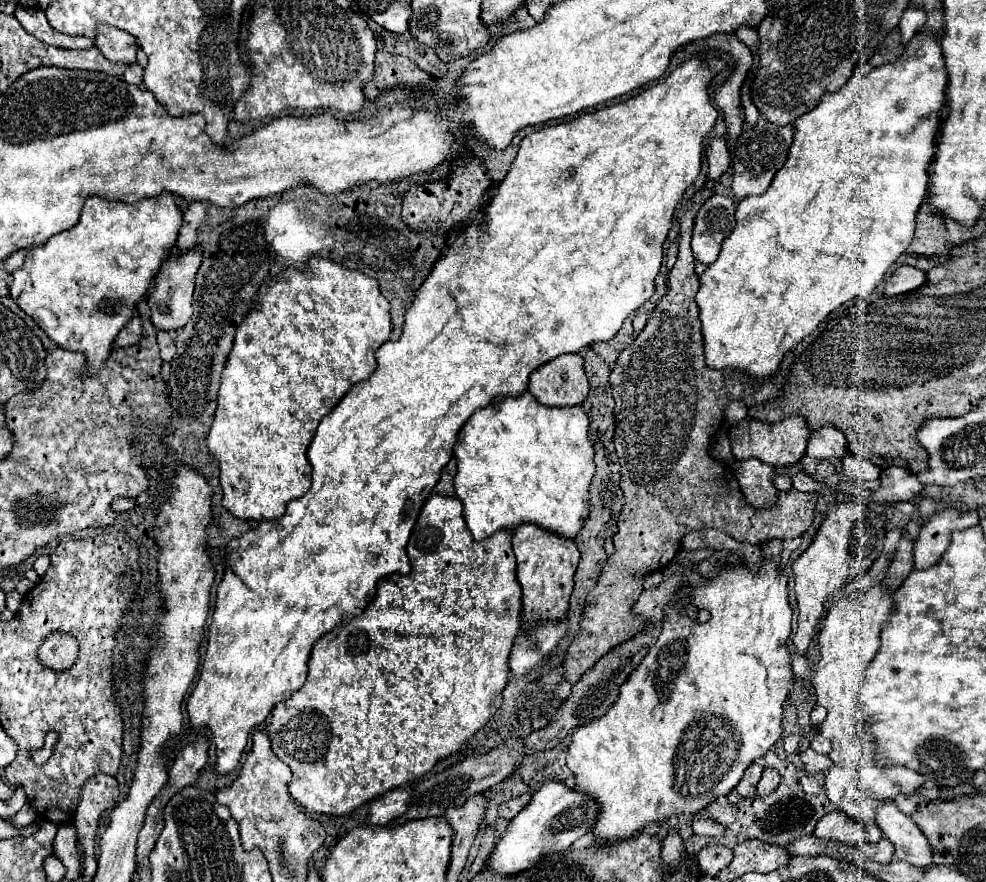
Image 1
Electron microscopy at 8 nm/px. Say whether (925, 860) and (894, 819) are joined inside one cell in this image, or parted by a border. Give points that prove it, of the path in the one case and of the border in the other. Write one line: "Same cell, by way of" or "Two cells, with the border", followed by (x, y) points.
Same cell, by way of (901, 833)

